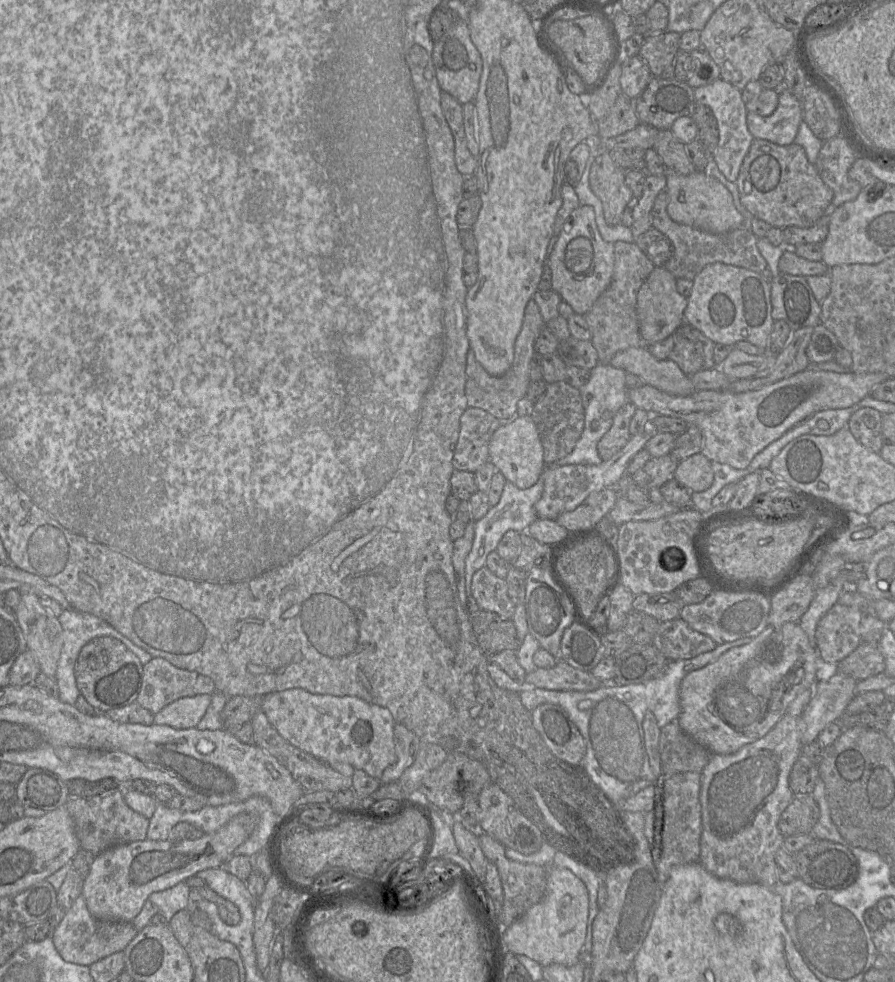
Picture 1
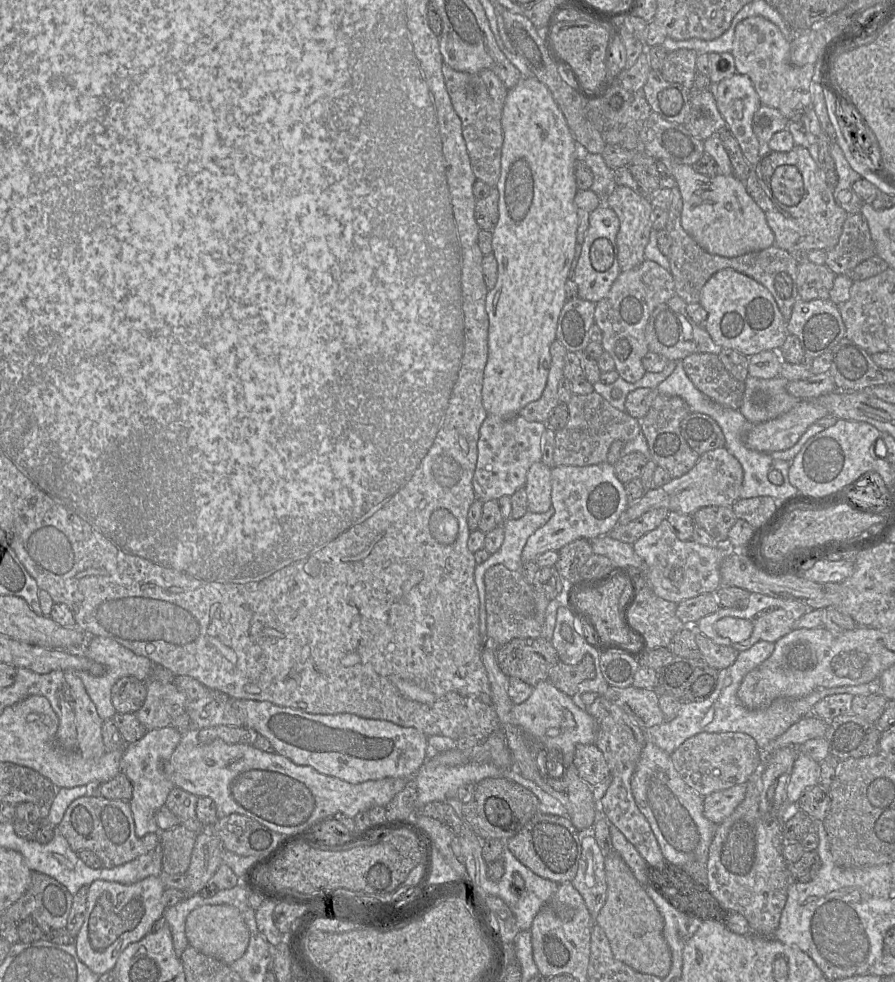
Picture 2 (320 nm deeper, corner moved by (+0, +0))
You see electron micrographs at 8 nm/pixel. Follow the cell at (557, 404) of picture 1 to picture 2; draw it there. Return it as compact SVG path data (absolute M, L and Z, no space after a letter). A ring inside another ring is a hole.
M596 392L573 394L567 406L568 422L563 429L555 432L554 466L589 466L605 462L614 441L628 442L642 432L639 419L616 409Z

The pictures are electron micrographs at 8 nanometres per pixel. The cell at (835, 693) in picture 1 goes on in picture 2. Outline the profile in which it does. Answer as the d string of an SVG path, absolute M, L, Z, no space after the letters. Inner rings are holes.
M798 753L787 784L787 803L797 804L806 788L820 784L820 763Z

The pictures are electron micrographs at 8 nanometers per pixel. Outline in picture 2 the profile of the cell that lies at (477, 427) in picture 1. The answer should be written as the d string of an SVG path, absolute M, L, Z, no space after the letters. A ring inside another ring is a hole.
M487 415L479 431L477 462L472 479L477 500L510 497L524 487L529 468L542 460L542 436L546 428L546 423L530 422L521 416L501 418Z

